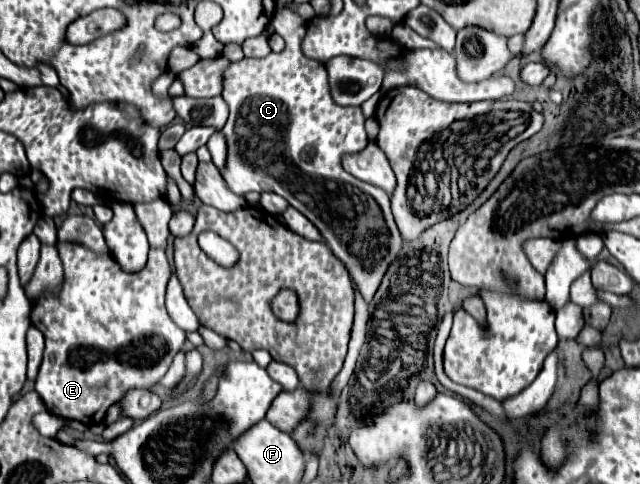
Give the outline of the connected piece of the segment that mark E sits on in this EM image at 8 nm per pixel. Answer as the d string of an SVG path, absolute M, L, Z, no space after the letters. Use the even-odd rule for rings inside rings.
M58 243L56 247L64 265L62 289L58 293L42 293L32 307L32 323L46 339L36 391L50 413L64 419L76 419L90 427L102 423L108 407L118 403L130 389L154 387L168 371L174 355L182 349L186 333L170 319L164 305L172 269L162 249L150 249L148 263L142 271L126 273L112 257L92 253L84 245Z

